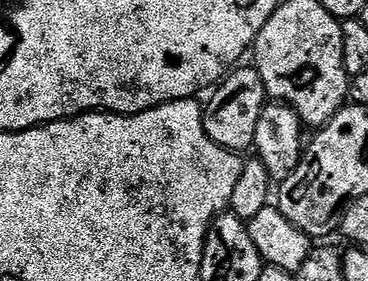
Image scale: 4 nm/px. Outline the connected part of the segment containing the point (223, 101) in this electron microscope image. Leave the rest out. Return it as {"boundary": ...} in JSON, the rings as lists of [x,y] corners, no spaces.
{"boundary":[[[240,65],[229,71],[207,96],[208,103],[203,104],[206,137],[210,137],[214,145],[222,145],[222,149],[237,153],[244,153],[247,147],[249,150],[253,146],[254,133],[258,133],[258,121],[262,117],[262,109],[266,106],[262,77],[255,66],[244,66]]]}

